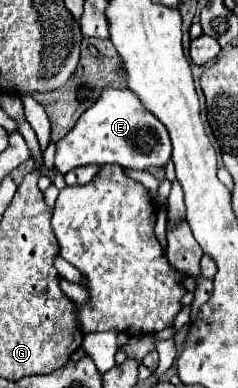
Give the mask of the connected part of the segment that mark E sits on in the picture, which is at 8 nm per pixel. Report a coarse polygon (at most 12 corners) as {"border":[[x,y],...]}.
{"border":[[104,87],[56,143],[56,169],[162,167],[166,127]]}

